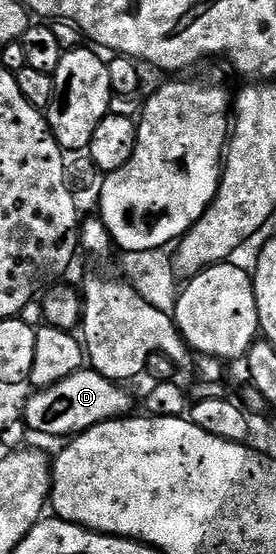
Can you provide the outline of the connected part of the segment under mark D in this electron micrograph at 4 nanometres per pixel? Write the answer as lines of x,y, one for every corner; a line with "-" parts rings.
82,367
78,373
63,379
47,389
38,389
26,403
23,425
33,433
42,433
45,437
72,438
86,433
101,421
112,421
122,415
134,412
133,401
129,398
128,388
118,382
108,381
92,367

